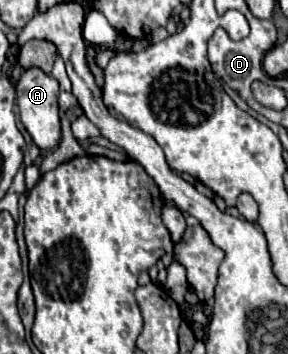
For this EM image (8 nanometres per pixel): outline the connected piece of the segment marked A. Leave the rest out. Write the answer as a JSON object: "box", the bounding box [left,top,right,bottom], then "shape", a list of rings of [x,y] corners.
{"box":[16,68,60,150],"shape":[[[26,68],[16,82],[18,116],[40,150],[54,150],[60,144],[60,110],[58,110],[58,80],[44,74],[40,68]]]}

